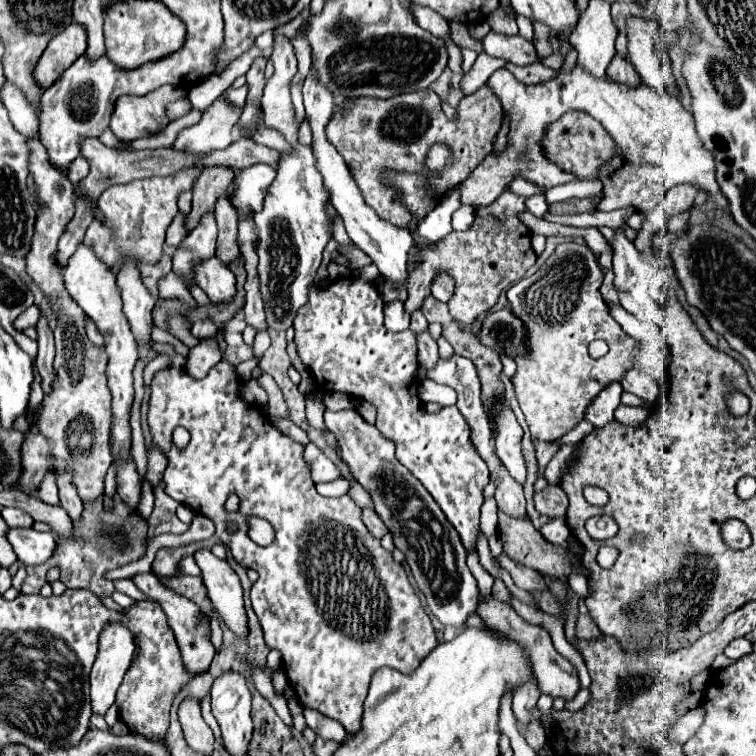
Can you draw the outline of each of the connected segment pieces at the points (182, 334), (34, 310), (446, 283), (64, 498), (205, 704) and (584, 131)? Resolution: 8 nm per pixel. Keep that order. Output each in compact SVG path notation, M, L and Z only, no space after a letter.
M171 316L171 318L169 318L169 332L171 332L173 336L177 336L181 342L185 342L189 348L193 348L193 346L197 346L197 344L201 342L201 338L191 336L189 326L187 326L185 320L179 318L179 316Z
M31 306L31 308L27 308L27 310L25 310L21 316L17 316L17 320L13 322L13 326L15 326L15 330L23 332L25 328L35 326L35 324L39 322L39 316L41 316L39 308L37 308L37 306Z
M439 274L437 280L433 280L431 294L433 294L437 300L447 302L449 296L451 296L451 292L453 292L453 280L449 280L449 276L445 276L445 274Z
M57 472L57 486L59 486L59 500L61 506L69 512L69 516L73 518L73 522L77 522L81 518L81 510L83 510L83 502L77 494L77 488L73 484L73 476L71 472Z
M209 693L200 703L202 716L205 722L209 724L209 728L213 730L213 734L215 734L215 740L217 740L217 742L223 746L223 738L221 738L221 732L219 732L219 724L217 724L217 720L215 720L215 717L212 714L210 704L211 697Z
M567 112L553 126L549 126L549 132L545 136L545 150L547 156L551 156L551 160L557 160L565 172L573 172L581 180L595 178L597 168L609 160L613 152L617 152L613 140L607 136L601 124L591 116L585 116L585 112Z

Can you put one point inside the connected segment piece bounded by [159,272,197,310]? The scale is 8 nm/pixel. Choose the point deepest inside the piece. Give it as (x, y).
(170, 287)

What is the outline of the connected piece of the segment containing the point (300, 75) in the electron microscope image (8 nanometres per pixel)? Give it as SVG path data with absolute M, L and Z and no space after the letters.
M299 34L293 38L293 42L299 44L299 70L297 70L297 74L293 76L291 86L301 84L301 82L307 78L307 72L311 70L311 48L309 48L309 44L307 44L305 38L299 36Z

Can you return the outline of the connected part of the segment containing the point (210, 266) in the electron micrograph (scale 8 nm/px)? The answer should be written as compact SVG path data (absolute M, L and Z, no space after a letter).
M217 258L207 260L195 268L197 272L197 286L211 298L213 304L231 302L237 294L235 274L223 266Z

